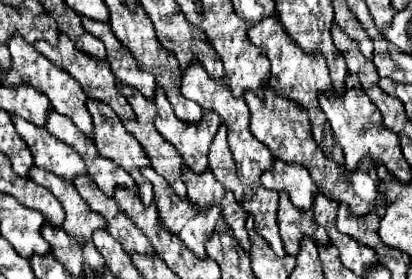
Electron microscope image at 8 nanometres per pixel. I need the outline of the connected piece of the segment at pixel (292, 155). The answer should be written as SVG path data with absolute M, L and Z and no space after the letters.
M266 87L264 97L258 97L254 93L244 95L252 119L250 119L250 131L252 135L264 143L272 155L284 163L298 163L302 167L308 169L308 173L312 175L316 187L320 189L320 193L324 193L326 197L332 197L340 203L344 203L348 207L348 211L352 215L364 217L372 211L376 211L378 205L386 205L384 199L380 197L380 193L376 191L378 185L378 175L376 175L376 165L374 163L362 163L360 169L356 169L356 173L348 175L344 171L344 167L340 167L338 163L330 161L324 157L324 153L318 149L312 131L310 131L310 121L308 121L308 113L304 111L304 107L292 103L290 99L284 99L280 95L276 95L270 87Z

